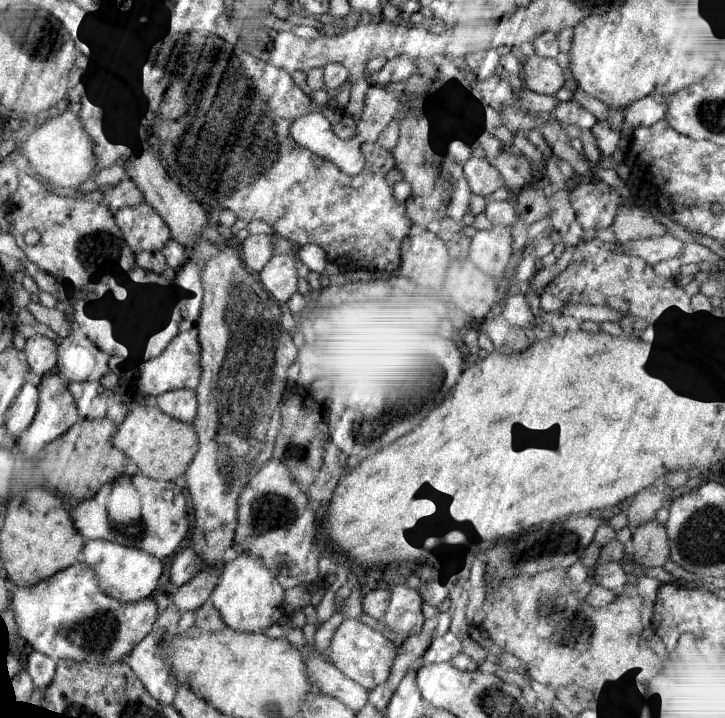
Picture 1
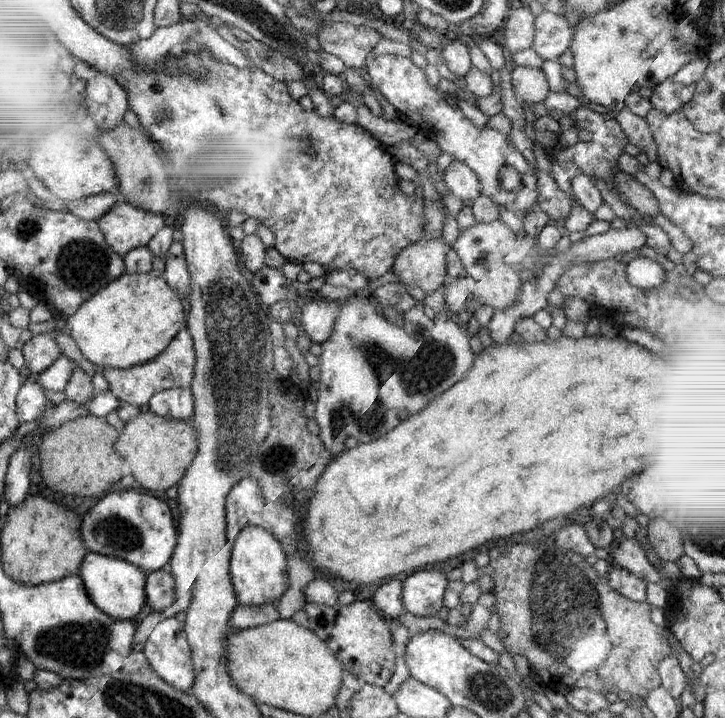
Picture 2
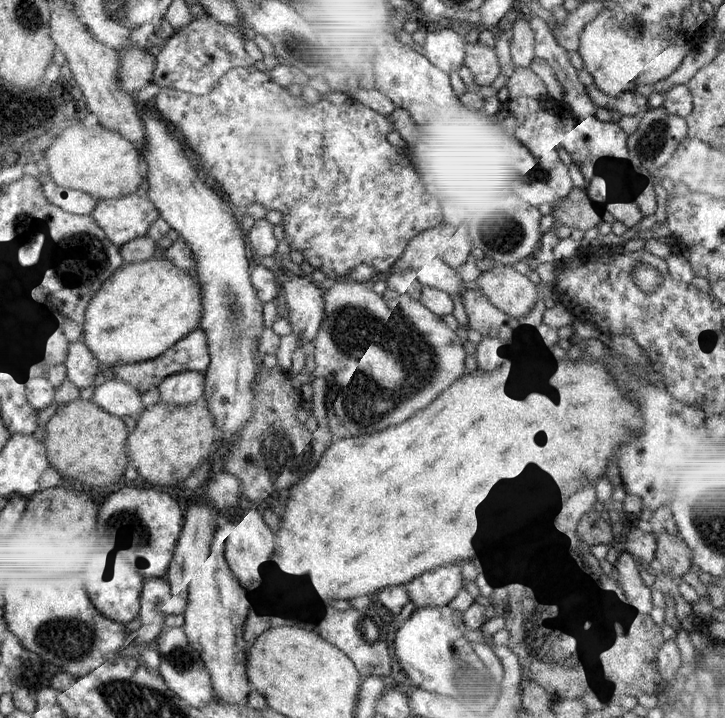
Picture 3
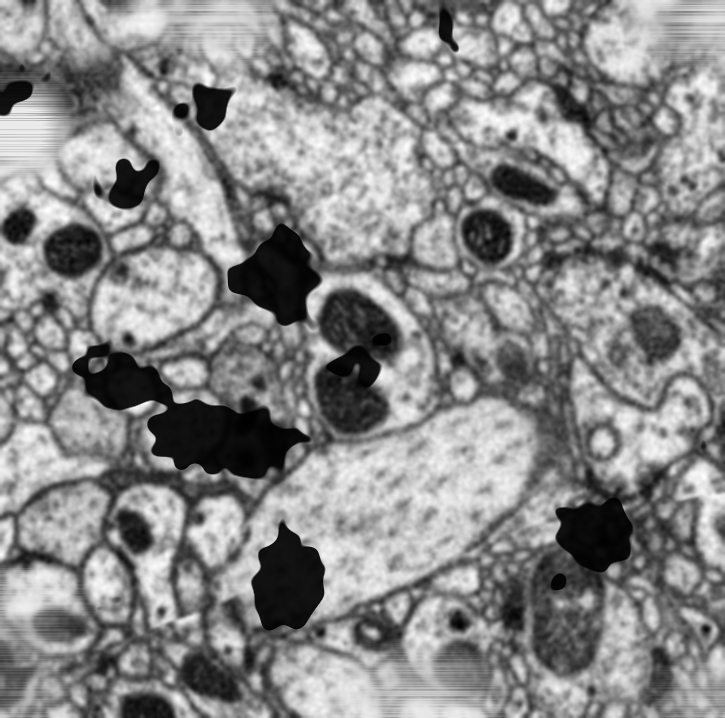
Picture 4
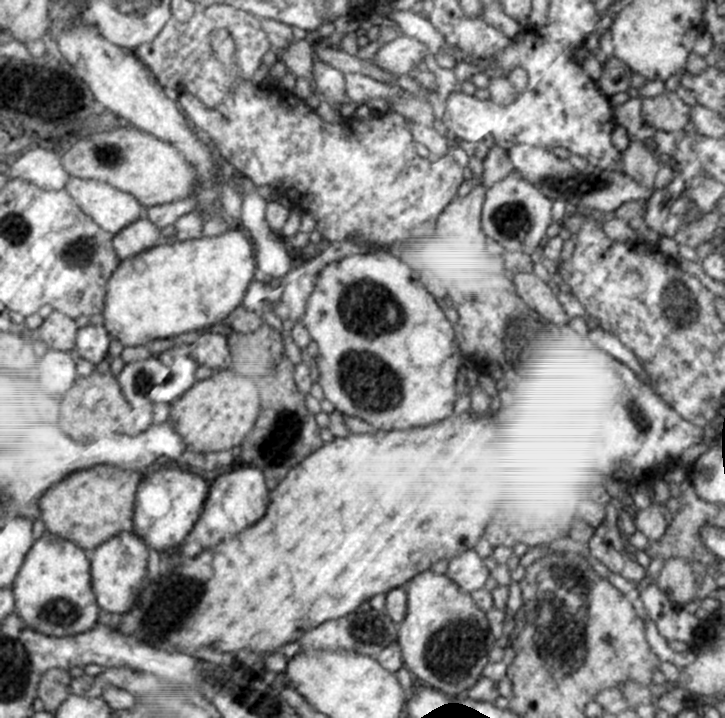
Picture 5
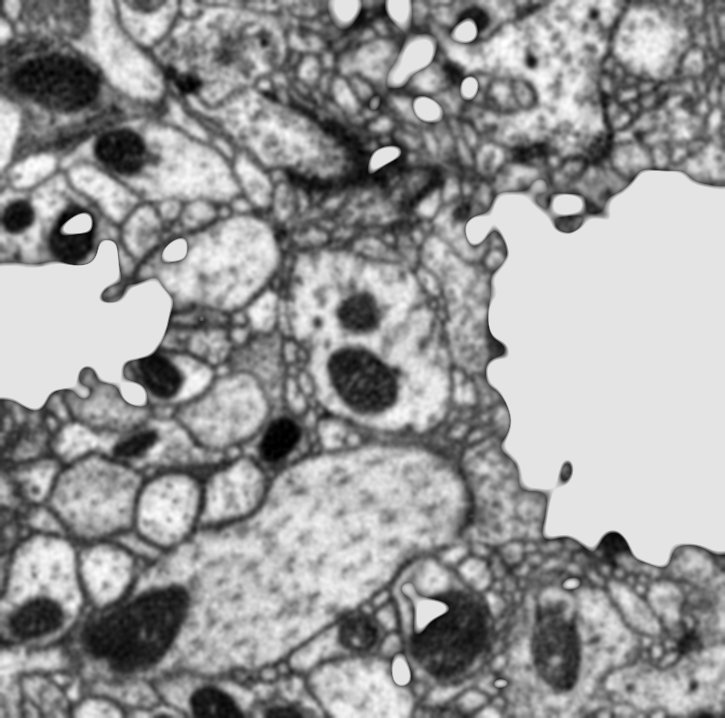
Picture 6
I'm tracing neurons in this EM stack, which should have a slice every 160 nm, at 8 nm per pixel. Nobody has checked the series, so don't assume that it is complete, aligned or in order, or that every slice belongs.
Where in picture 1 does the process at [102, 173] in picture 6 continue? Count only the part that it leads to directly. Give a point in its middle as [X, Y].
[146, 232]

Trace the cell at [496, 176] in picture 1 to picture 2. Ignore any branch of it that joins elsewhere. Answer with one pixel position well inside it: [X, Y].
[463, 183]

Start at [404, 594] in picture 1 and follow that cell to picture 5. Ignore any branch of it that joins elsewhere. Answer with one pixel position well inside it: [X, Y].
[468, 570]

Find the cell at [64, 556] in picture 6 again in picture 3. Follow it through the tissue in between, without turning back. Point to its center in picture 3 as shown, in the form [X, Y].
[53, 616]

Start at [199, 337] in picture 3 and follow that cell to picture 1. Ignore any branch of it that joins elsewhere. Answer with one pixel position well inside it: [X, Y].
[179, 368]

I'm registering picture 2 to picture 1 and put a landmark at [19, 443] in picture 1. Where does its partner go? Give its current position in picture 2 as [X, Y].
[10, 454]

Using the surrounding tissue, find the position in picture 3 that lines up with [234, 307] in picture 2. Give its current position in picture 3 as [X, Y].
[235, 304]

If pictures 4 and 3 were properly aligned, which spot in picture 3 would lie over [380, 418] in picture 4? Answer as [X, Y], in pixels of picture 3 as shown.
[399, 407]

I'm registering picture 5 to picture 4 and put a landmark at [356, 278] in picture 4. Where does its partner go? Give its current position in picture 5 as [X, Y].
[374, 268]

